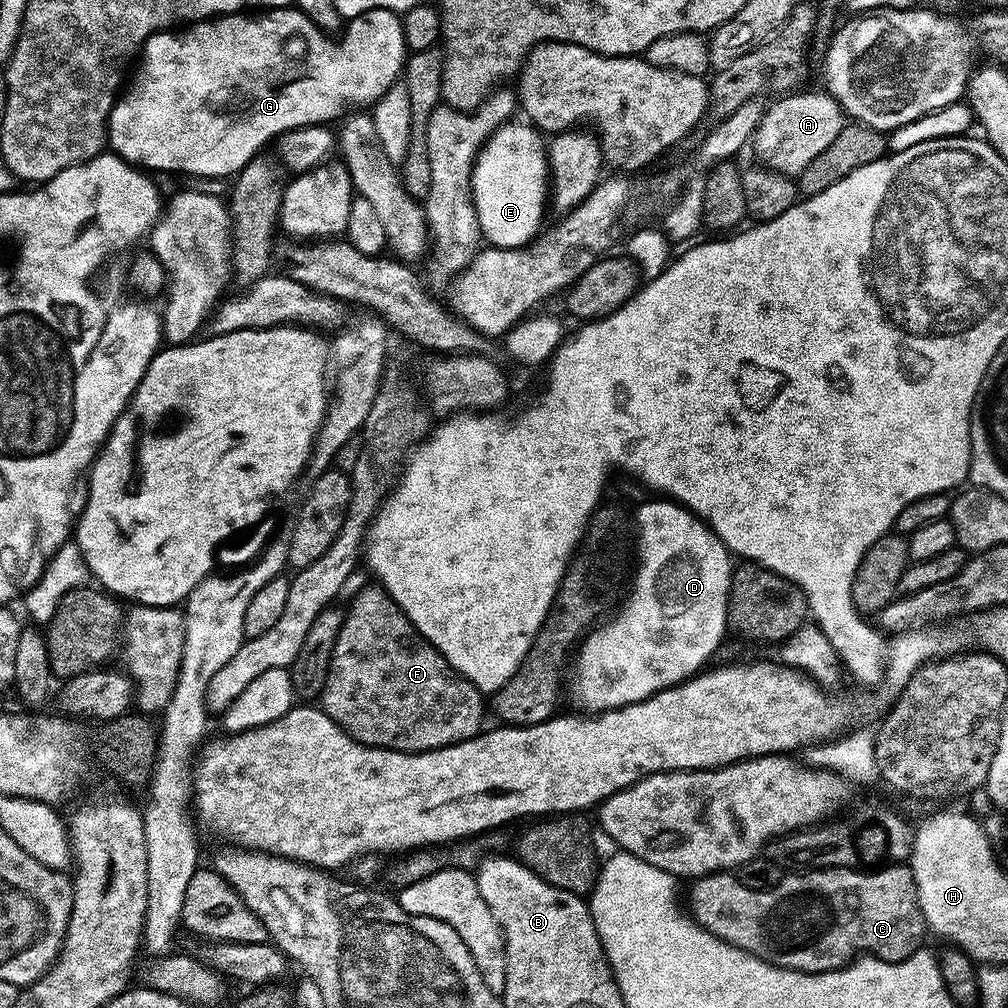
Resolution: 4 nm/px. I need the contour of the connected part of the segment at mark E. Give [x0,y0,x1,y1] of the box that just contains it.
[472,123,550,248]

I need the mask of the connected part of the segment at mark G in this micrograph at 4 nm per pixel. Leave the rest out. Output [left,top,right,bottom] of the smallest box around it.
[108,6,410,180]

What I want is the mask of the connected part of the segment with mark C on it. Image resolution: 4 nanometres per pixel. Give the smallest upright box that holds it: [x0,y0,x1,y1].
[691,866,926,976]

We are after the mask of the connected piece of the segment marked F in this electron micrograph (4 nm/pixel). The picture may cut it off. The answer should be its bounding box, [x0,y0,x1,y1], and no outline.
[322,586,486,752]

